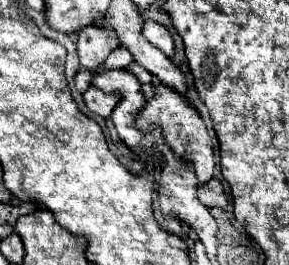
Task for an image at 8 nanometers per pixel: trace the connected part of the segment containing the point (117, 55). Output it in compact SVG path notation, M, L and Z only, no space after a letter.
M119 45L111 51L111 55L105 59L105 63L99 67L97 73L105 73L105 71L111 71L111 69L125 69L131 61L133 61L133 55L125 47Z

